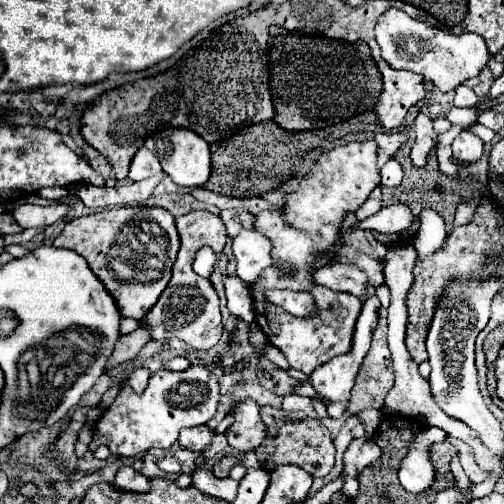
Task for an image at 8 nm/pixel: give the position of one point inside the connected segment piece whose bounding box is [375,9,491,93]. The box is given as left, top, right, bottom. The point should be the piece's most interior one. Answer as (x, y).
(447, 60)

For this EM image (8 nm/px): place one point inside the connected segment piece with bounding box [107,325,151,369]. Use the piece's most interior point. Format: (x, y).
(128, 346)

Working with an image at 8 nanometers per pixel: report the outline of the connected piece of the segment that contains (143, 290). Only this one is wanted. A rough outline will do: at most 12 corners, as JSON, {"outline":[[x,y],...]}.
{"outline":[[165,207],[71,219],[53,245],[87,259],[123,317],[169,283],[179,233]]}

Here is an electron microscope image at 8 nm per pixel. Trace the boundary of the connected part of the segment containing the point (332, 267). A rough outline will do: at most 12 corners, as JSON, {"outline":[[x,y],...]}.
{"outline":[[327,263],[313,283],[361,297],[367,277],[355,265]]}

